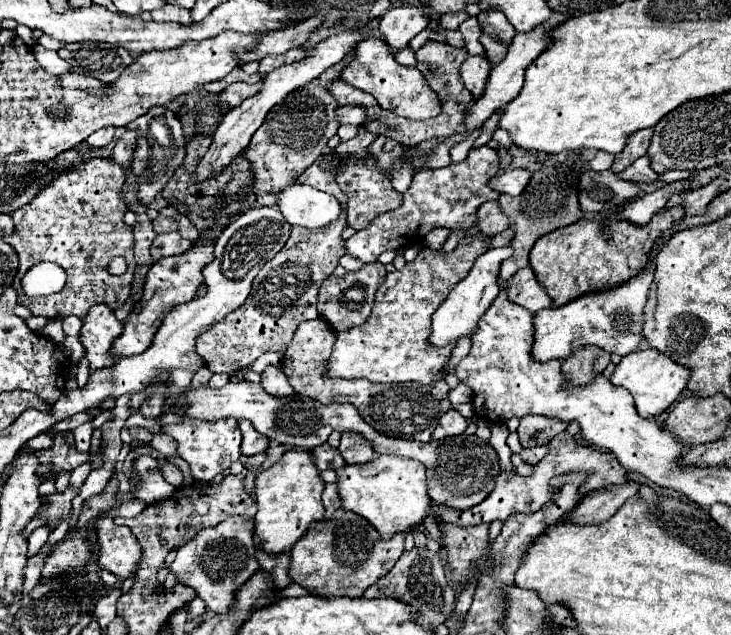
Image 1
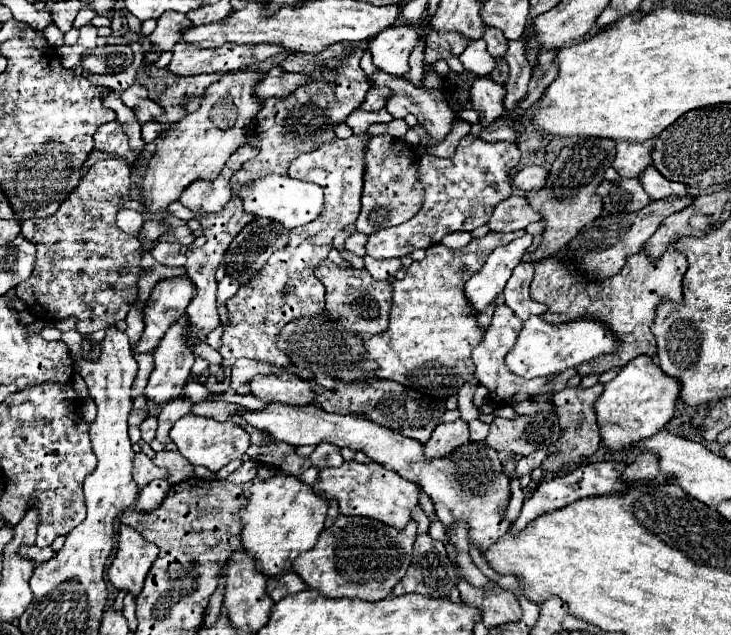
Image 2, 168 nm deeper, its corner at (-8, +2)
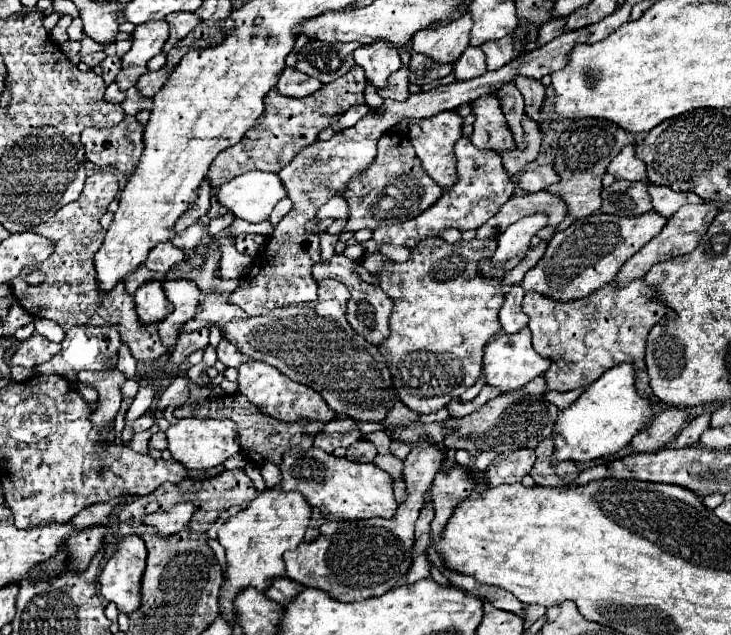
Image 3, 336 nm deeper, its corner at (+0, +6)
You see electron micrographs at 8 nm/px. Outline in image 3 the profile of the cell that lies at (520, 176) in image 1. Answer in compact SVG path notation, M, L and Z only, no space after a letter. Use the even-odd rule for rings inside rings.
M540 165L532 171L524 171L520 173L518 185L526 191L526 193L538 193L538 191L546 191L550 185L558 183L560 177L554 171L552 165Z

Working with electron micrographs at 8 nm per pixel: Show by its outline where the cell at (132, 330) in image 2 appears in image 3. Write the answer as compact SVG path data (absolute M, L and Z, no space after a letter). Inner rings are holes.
M122 345L118 353L120 353L120 355L118 355L118 365L116 365L116 369L118 369L120 373L124 373L126 379L134 379L134 377L136 377L136 361L134 361L134 357L132 357L130 351L126 349L126 345Z

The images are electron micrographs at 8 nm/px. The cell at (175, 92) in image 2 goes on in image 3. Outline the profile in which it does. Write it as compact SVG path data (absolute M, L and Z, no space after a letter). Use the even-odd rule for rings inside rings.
M130 87L128 91L126 91L126 99L122 101L122 109L124 109L124 113L126 115L136 115L140 109L152 109L152 99L146 99L146 97L142 97L138 91L136 91L136 87Z

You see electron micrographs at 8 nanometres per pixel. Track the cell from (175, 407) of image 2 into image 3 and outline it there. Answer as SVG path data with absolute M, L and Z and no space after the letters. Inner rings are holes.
M176 377L170 387L162 393L158 407L170 407L170 405L180 405L188 399L190 391L188 391L188 377Z

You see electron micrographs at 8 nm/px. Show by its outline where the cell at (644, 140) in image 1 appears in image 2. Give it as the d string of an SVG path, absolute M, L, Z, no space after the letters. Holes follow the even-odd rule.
M648 139L642 143L618 143L612 167L620 177L638 177L638 173L652 165L650 151L654 149L654 143L656 139Z

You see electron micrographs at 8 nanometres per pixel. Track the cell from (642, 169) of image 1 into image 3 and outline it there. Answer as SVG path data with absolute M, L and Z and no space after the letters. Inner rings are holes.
M648 185L648 193L652 197L654 211L666 219L674 217L674 213L686 203L702 203L702 197L698 197L696 193L676 193L668 187L658 185Z

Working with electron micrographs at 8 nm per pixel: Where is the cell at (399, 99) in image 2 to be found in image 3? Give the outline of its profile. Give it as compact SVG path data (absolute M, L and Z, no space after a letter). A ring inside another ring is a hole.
M442 111L434 117L426 117L426 119L412 119L408 137L416 149L418 159L422 161L424 171L444 189L448 189L450 185L454 185L454 145L456 141L462 137L462 117L456 115L454 111Z

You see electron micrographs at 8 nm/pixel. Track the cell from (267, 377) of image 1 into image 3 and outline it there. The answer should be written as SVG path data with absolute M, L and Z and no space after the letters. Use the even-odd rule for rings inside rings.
M246 361L246 363L238 365L236 369L238 369L238 383L240 383L238 391L246 399L250 399L250 403L254 403L260 413L264 413L268 417L274 417L284 423L292 423L298 419L328 423L336 417L336 413L326 405L326 401L320 397L320 393L316 393L314 389L310 389L306 385L294 383L292 379L288 379L286 375L282 375L278 369L274 369L268 363Z

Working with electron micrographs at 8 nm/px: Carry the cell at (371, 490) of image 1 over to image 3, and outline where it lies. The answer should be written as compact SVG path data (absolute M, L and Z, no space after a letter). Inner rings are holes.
M318 447L310 449L288 449L282 455L282 463L278 465L282 473L280 489L282 491L300 491L304 499L312 507L320 507L324 519L332 521L356 521L394 517L398 503L392 493L392 477L378 469L374 463L352 463L348 459L334 457Z

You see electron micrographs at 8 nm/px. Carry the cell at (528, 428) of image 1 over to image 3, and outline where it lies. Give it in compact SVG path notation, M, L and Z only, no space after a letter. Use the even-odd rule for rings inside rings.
M522 389L498 395L484 403L474 413L462 419L446 419L444 423L444 445L446 449L464 449L472 457L482 451L512 451L512 449L536 449L538 443L552 435L558 409L544 395L522 395ZM456 431L456 433L454 433Z

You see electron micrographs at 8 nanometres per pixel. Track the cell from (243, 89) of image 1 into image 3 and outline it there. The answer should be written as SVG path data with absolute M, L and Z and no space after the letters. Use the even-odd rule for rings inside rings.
M286 67L276 85L276 89L288 97L308 97L310 93L316 93L322 87L324 85L318 79L308 77L306 73L300 73L294 67Z

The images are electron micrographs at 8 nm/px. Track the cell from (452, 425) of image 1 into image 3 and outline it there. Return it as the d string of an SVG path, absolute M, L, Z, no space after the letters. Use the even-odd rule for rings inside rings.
M436 443L416 445L404 461L402 477L406 481L406 499L398 505L394 519L362 519L362 521L326 521L314 543L300 543L298 549L284 553L286 577L292 581L326 591L332 599L352 603L378 597L402 585L412 565L414 523L424 507L424 495L442 465L444 453Z

